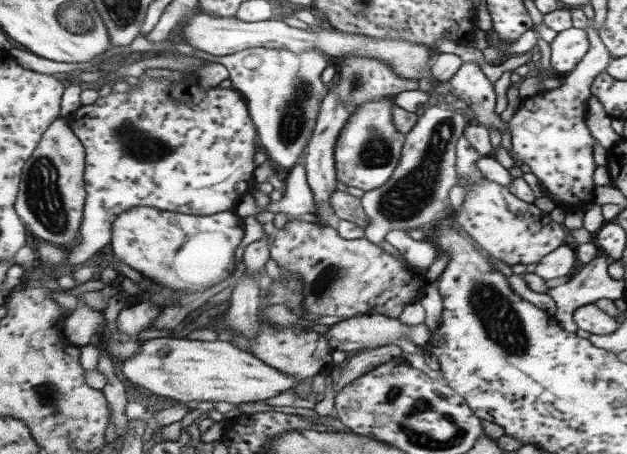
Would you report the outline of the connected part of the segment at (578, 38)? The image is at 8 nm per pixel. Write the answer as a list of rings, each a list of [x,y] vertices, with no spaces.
[[[570,26],[558,32],[549,43],[549,64],[563,77],[588,51],[589,41],[584,30]]]

